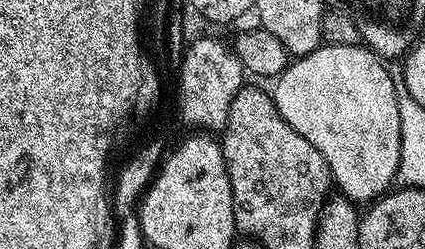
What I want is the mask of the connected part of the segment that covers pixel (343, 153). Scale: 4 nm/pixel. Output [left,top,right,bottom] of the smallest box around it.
[273,43,401,205]

